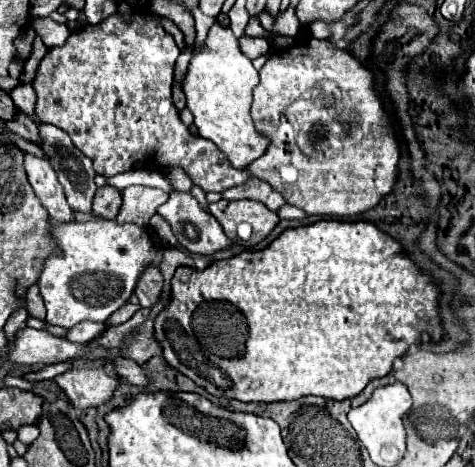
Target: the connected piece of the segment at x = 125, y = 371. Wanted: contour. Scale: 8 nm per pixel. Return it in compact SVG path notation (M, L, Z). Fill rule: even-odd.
M118 356L118 358L116 358L116 364L114 364L114 372L116 372L118 376L126 378L130 384L136 384L136 386L144 386L144 384L148 384L148 380L146 380L144 372L140 370L140 366L138 366L136 362L128 360L128 358Z

